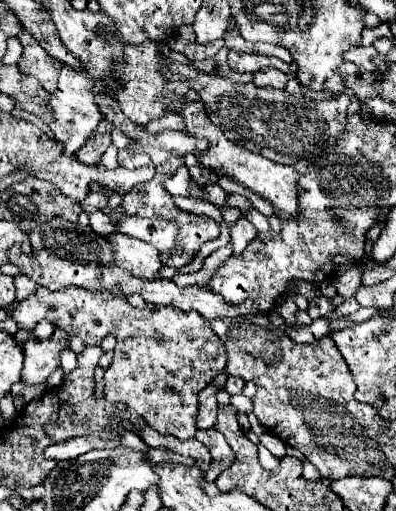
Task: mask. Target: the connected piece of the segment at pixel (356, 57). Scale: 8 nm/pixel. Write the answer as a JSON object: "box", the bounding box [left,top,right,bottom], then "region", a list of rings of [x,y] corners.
{"box":[344,45,378,71],"region":[[[370,45],[370,47],[350,49],[348,53],[344,53],[344,59],[360,65],[360,69],[364,69],[364,71],[376,71],[376,65],[372,63],[372,57],[376,57],[376,55],[378,55],[378,51]]]}

